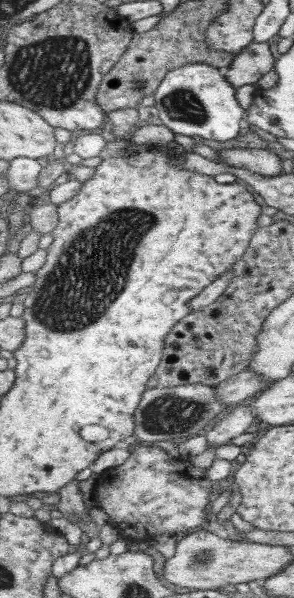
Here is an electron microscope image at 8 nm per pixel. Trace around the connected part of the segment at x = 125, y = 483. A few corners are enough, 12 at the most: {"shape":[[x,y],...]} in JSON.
{"shape":[[130,441],[93,502],[136,540],[192,532],[215,481]]}

